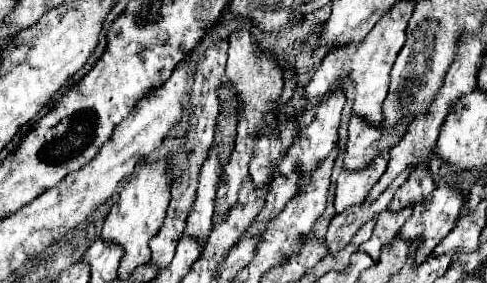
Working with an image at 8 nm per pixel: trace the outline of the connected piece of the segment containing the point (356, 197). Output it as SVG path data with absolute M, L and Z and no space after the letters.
M385 150L365 170L361 172L343 170L339 174L335 188L335 214L341 214L353 204L363 204L369 190L377 184L377 180L385 172L387 162L389 162L389 152Z

